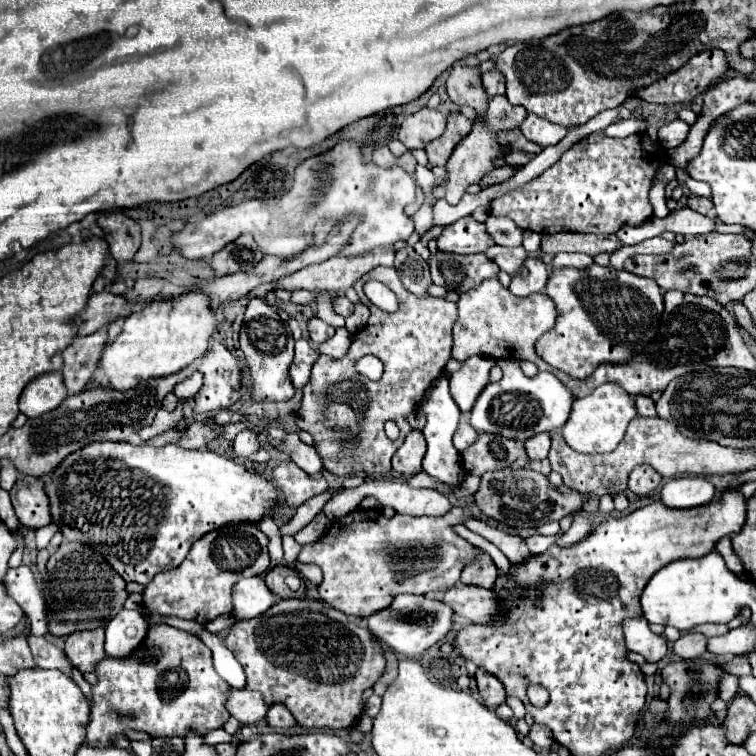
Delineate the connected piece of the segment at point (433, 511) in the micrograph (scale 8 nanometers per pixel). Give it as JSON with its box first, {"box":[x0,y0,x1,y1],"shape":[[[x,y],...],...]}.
{"box":[344,480,450,516],"shape":[[[402,480],[366,482],[354,490],[348,490],[344,500],[362,500],[366,496],[378,498],[382,506],[392,506],[400,514],[408,516],[442,516],[450,510],[450,502],[434,488],[412,488]]]}

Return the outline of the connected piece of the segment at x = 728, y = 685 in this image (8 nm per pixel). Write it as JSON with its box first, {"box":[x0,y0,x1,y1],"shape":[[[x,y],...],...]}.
{"box":[718,674,738,704],"shape":[[[732,674],[720,676],[720,682],[718,682],[718,696],[720,696],[726,704],[730,704],[736,694],[738,694],[738,678],[732,676]]]}

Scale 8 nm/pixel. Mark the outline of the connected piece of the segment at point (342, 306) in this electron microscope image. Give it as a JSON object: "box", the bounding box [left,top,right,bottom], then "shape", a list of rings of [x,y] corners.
{"box":[332,296,354,318],"shape":[[[336,296],[332,300],[332,306],[334,306],[334,312],[340,314],[340,316],[344,316],[344,318],[348,318],[352,314],[352,310],[354,310],[354,304],[346,296]]]}

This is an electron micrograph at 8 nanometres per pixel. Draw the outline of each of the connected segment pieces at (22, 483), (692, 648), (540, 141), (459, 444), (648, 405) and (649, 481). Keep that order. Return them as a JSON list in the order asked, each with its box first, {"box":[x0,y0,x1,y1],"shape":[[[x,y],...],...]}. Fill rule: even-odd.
[{"box":[10,476,52,528],"shape":[[[20,476],[10,490],[16,516],[24,528],[42,528],[52,522],[48,512],[48,496],[44,496],[44,482],[36,476]]]},{"box":[674,634,708,660],"shape":[[[686,634],[674,642],[674,652],[682,660],[700,658],[706,652],[706,642],[708,642],[708,638],[704,634]],[[702,646],[704,646],[704,650],[702,650]]]},{"box":[520,114,568,148],"shape":[[[528,114],[524,118],[524,124],[520,124],[520,130],[530,142],[534,142],[534,144],[538,144],[542,148],[558,144],[568,132],[564,126],[552,124],[548,120],[544,120],[544,118],[536,118],[534,114]]]},{"box":[454,418,478,452],"shape":[[[462,418],[458,424],[458,430],[454,434],[454,446],[458,452],[466,450],[470,444],[474,444],[474,440],[478,438],[478,432],[468,424],[468,418]]]},{"box":[636,396,656,416],"shape":[[[636,396],[636,410],[640,416],[656,416],[654,400],[650,396]]]},{"box":[628,466,662,496],"shape":[[[636,466],[630,474],[630,482],[628,482],[628,488],[634,492],[634,494],[640,494],[640,496],[646,496],[650,494],[658,484],[660,484],[662,476],[652,470],[650,466]]]}]

